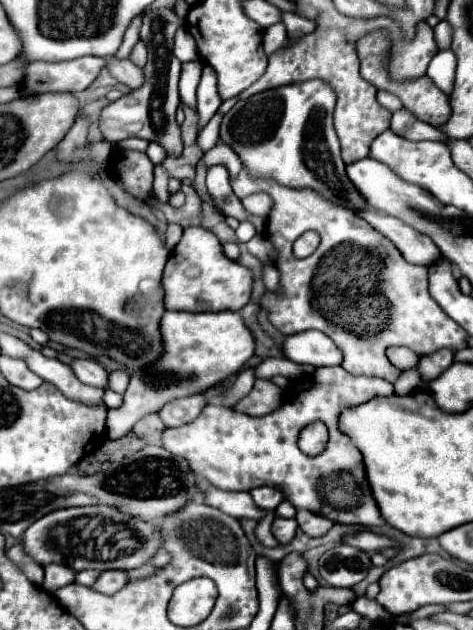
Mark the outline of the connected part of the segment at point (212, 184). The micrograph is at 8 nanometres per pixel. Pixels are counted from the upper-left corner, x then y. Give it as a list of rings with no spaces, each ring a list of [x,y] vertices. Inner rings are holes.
[[[211,166],[209,172],[207,172],[207,192],[217,208],[217,212],[223,216],[223,218],[237,218],[239,222],[251,222],[258,233],[262,234],[266,228],[266,218],[253,216],[249,214],[241,200],[233,194],[231,190],[231,184],[229,184],[229,172],[225,166]]]

